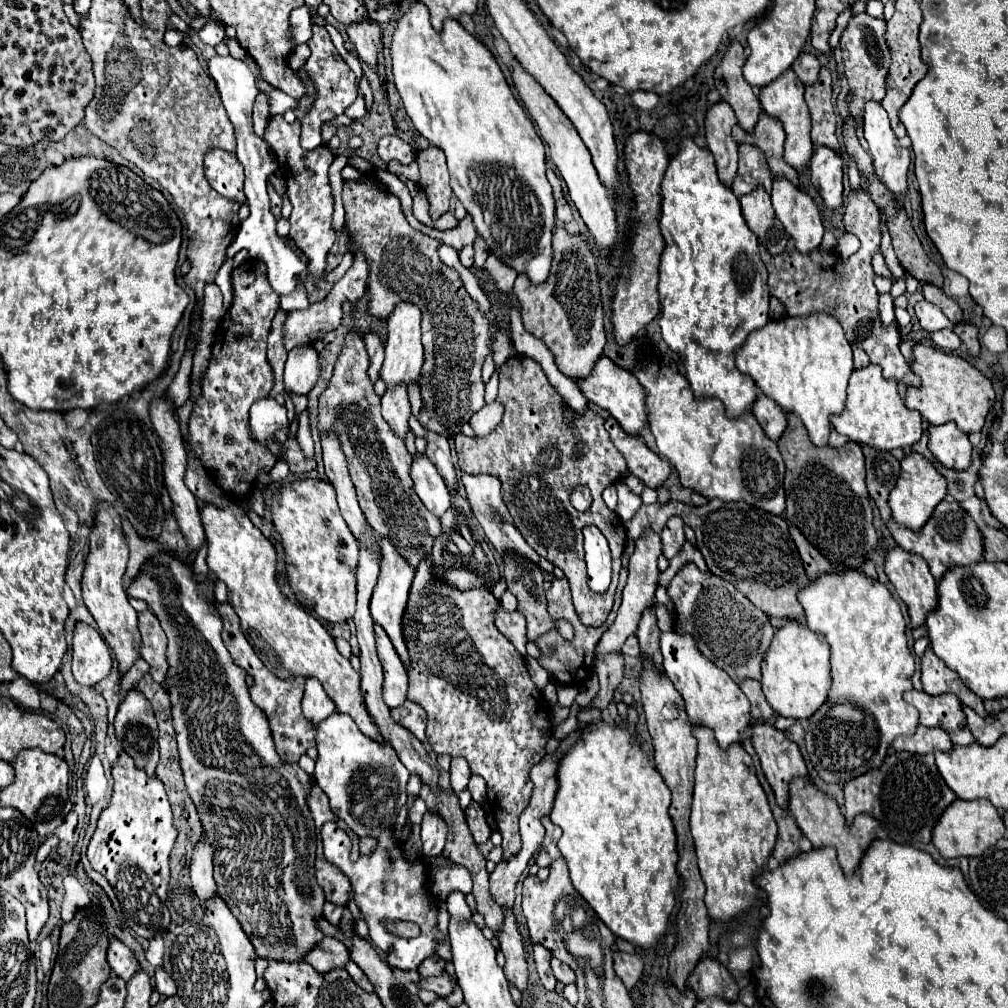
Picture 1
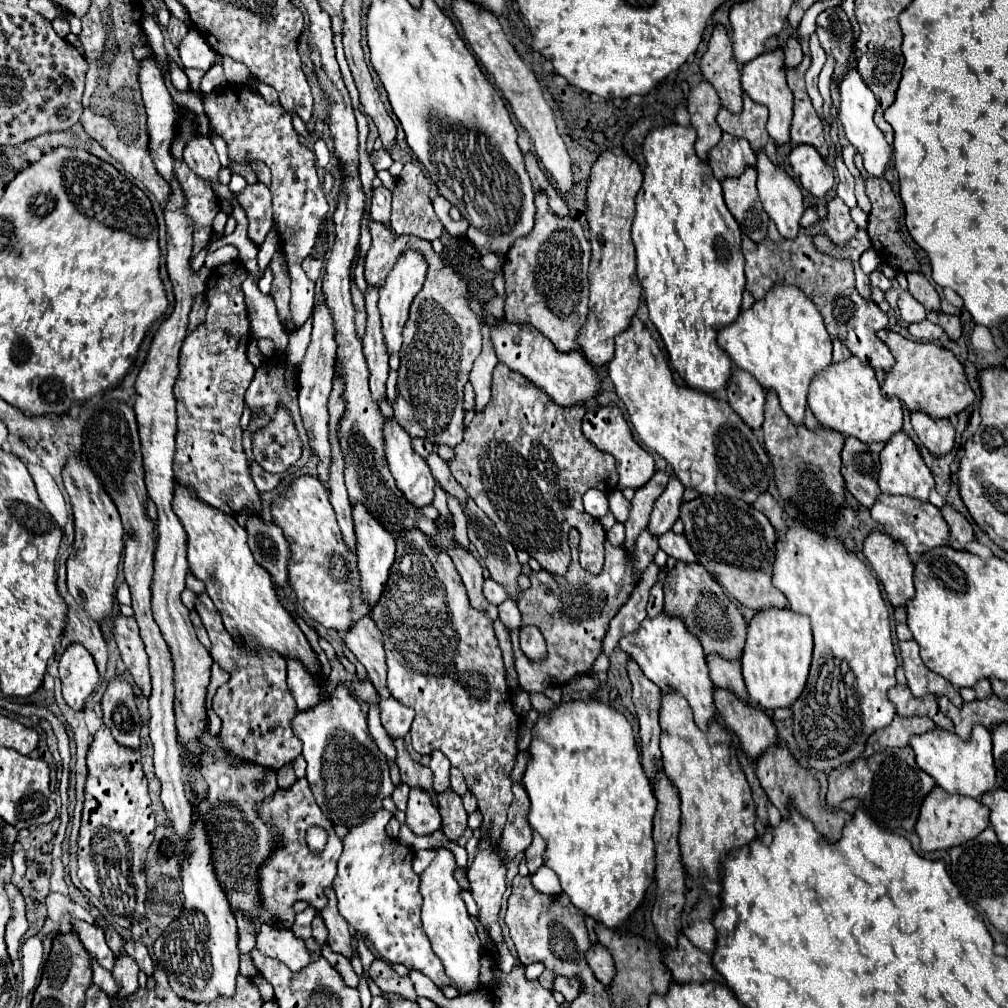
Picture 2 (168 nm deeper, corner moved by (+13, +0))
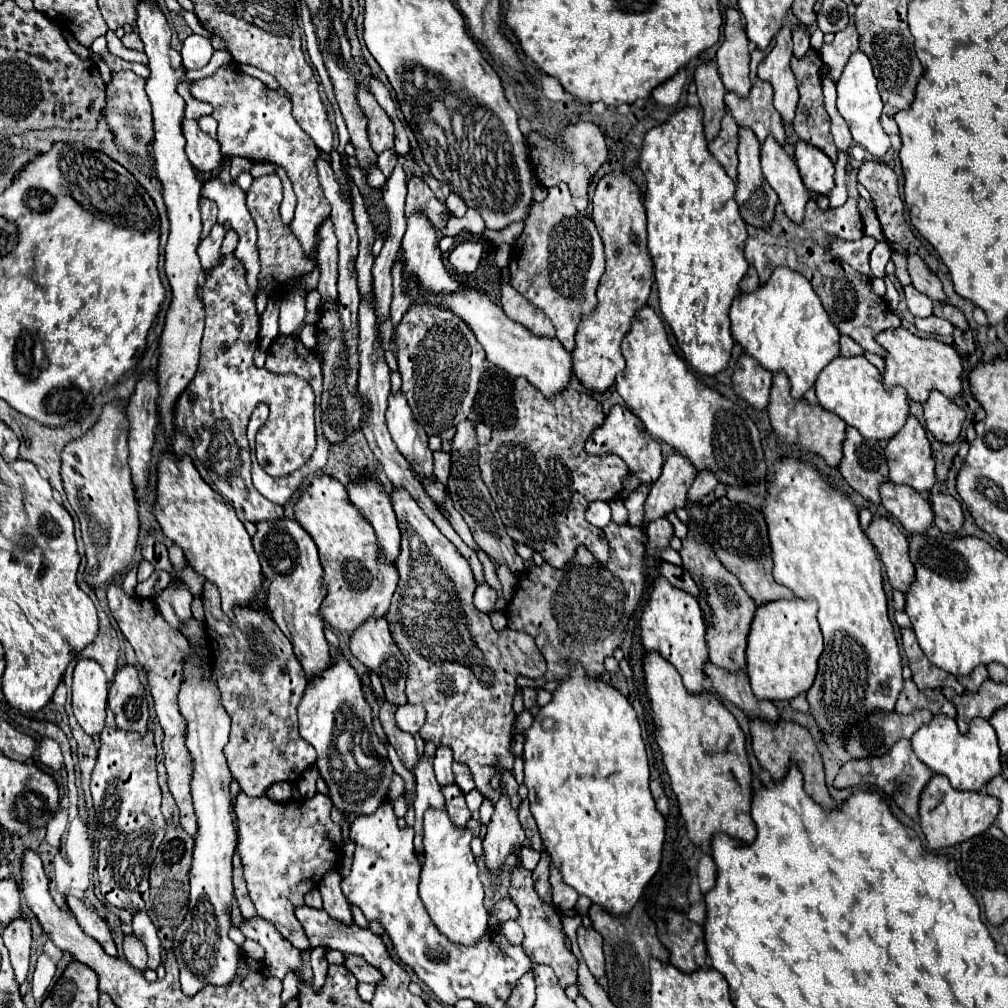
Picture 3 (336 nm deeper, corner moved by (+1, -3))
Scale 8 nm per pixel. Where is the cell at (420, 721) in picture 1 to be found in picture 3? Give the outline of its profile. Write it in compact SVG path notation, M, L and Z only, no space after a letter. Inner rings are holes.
M402 705L398 707L396 711L396 723L402 731L410 733L410 735L416 735L420 731L420 727L424 725L424 719L426 719L426 711L422 705Z

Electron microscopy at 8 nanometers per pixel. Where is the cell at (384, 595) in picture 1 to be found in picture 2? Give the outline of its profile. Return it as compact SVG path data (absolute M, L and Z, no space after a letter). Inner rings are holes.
M354 506L352 508L352 518L354 518L354 528L356 528L356 538L358 538L358 572L360 572L360 592L364 602L374 608L380 594L384 592L392 562L396 560L396 546L388 530L374 520L364 506Z

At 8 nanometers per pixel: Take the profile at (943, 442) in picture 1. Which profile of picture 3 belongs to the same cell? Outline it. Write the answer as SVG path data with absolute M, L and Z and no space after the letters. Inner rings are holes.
M932 391L924 403L924 421L928 431L942 443L954 443L960 435L960 427L966 413L940 391Z

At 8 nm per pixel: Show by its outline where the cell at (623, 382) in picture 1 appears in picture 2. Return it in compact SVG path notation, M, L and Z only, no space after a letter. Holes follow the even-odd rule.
M500 320L494 328L490 328L490 334L498 360L504 362L510 370L524 374L560 406L594 402L600 394L602 384L596 374L596 368L584 358L580 350L572 350L568 354L556 352L552 342L530 324L508 324Z

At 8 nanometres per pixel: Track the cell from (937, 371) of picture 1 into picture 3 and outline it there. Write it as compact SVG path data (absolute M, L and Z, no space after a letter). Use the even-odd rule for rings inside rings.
M904 327L886 329L876 335L876 341L886 349L882 381L888 389L894 385L902 385L908 397L918 403L924 403L932 389L938 389L948 399L954 399L956 395L962 393L962 381L960 381L962 361L952 345L940 343L930 337L924 337L924 339L916 337L914 333L910 333Z

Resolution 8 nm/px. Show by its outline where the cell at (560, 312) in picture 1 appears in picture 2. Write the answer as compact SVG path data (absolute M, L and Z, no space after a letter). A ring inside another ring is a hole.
M536 194L534 230L530 236L514 242L502 268L506 280L504 320L534 326L560 352L578 348L578 332L588 316L588 262L590 242L580 222L574 218L556 218L548 208L548 198Z

